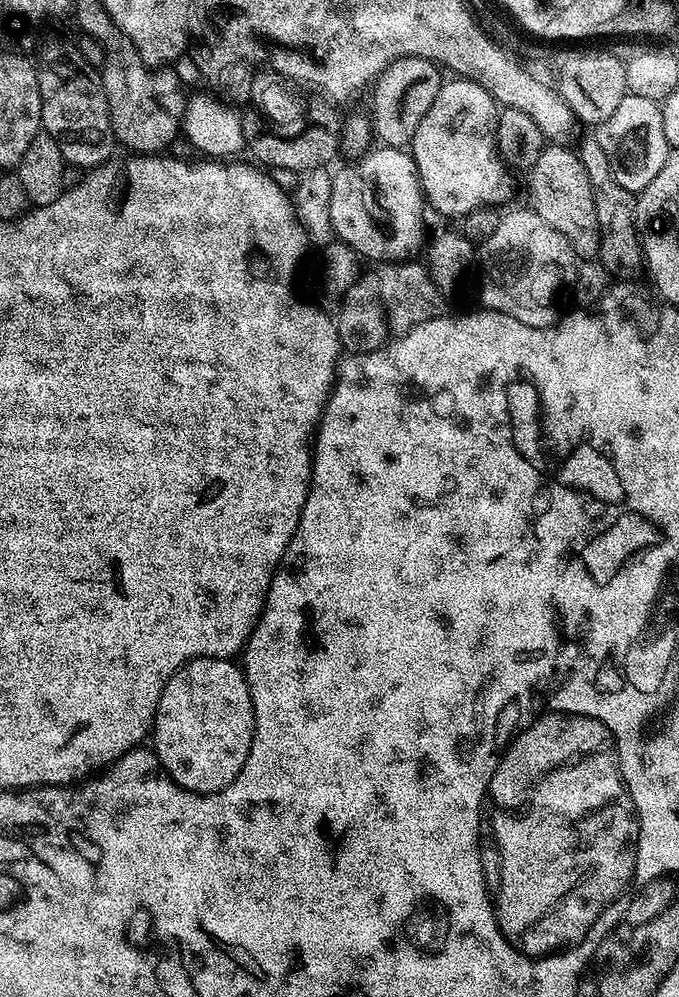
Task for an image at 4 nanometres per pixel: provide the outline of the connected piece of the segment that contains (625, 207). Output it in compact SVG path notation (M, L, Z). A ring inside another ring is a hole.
M595 135L588 137L578 147L578 155L582 166L586 166L586 175L590 178L590 186L594 190L594 210L598 214L600 227L600 255L598 262L608 271L609 277L620 282L632 282L639 272L645 271L644 251L640 245L640 231L636 228L636 197L637 193L626 190L614 178L610 170L610 161Z

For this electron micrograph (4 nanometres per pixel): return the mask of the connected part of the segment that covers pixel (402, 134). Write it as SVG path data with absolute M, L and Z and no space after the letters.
M402 56L390 62L380 71L372 92L372 131L381 145L389 148L404 148L411 145L414 134L418 130L418 122L426 118L426 110L434 106L434 98L438 98L438 90L442 83L441 69L426 58Z

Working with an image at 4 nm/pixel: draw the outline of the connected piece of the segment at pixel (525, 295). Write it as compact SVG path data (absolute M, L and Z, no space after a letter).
M531 210L505 215L494 235L479 245L478 264L479 260L484 275L480 280L484 308L510 314L510 318L518 318L531 328L550 328L556 323L556 299L567 284L573 283L578 257L554 226L546 226Z

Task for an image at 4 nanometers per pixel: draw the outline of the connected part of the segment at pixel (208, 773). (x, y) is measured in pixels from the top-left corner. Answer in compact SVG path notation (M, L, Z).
M200 657L171 676L156 707L152 750L180 788L206 794L232 784L245 764L252 740L253 702L237 663Z

